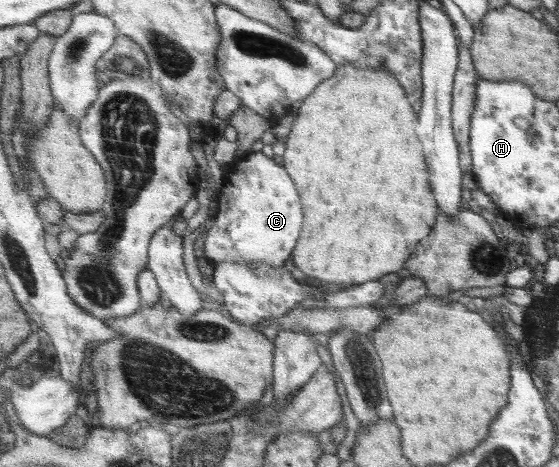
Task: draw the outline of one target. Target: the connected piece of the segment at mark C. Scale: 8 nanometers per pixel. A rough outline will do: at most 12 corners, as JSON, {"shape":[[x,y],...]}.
{"shape":[[262,152],[222,179],[199,244],[216,263],[282,267],[302,229],[288,172]]}

